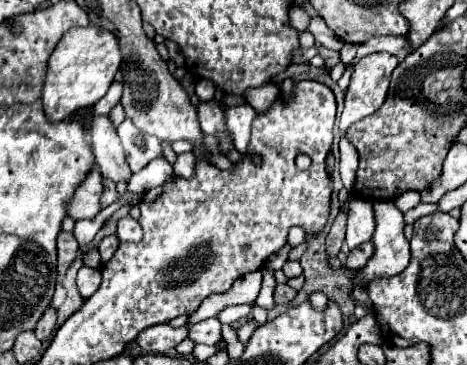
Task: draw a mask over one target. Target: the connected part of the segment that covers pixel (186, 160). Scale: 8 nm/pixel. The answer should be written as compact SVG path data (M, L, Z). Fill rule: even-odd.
M184 152L178 156L178 160L174 164L174 174L182 176L182 178L194 176L194 164L196 164L196 156L192 152Z

